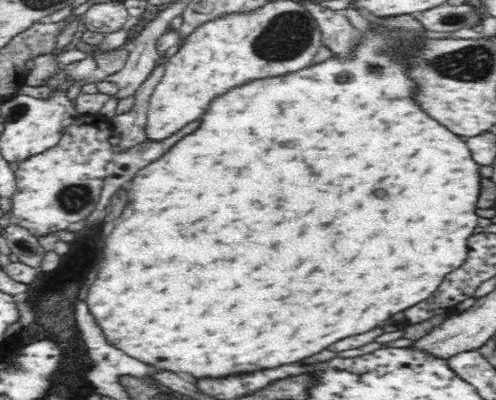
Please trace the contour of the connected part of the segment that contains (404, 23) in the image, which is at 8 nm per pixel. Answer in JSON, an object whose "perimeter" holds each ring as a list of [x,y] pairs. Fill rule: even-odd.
{"perimeter":[[[411,16],[379,19],[377,25],[381,31],[373,33],[371,41],[357,47],[355,59],[327,59],[289,75],[257,78],[215,98],[203,114],[197,131],[183,137],[161,159],[133,177],[127,189],[129,203],[105,241],[103,261],[87,293],[89,311],[113,347],[155,370],[187,373],[195,382],[241,377],[247,373],[247,365],[249,369],[251,365],[255,365],[255,369],[271,369],[271,365],[301,361],[321,353],[343,337],[377,327],[391,315],[427,299],[448,273],[463,265],[468,256],[469,238],[479,225],[475,210],[480,198],[480,166],[473,161],[469,148],[459,136],[447,127],[433,127],[433,119],[415,103],[405,107],[405,99],[411,101],[413,80],[405,75],[405,65],[393,57],[389,43],[401,41],[403,45],[411,45],[413,39],[419,39],[423,33],[423,25]]]}

